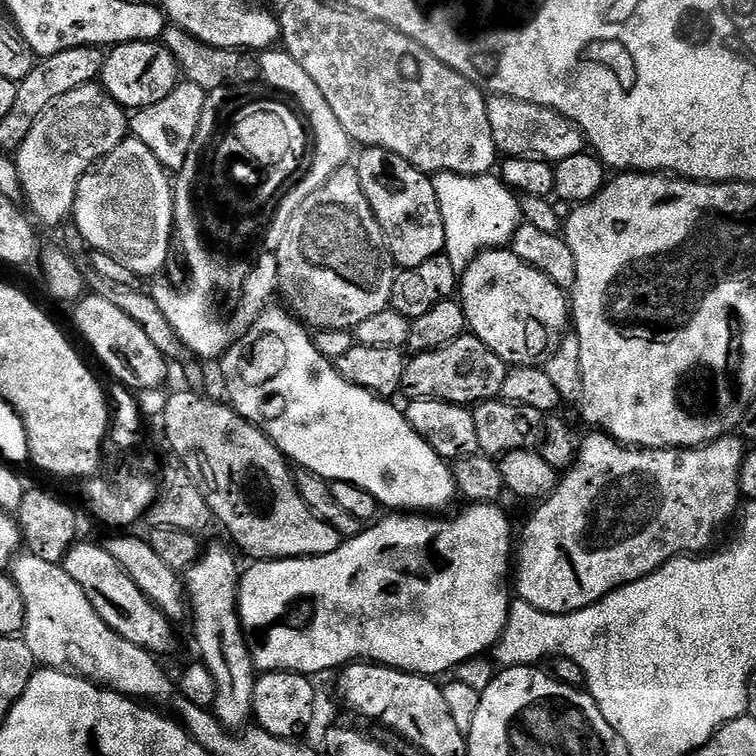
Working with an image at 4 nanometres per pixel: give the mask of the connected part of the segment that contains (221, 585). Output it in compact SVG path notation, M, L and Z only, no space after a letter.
M212 544L209 548L207 545L201 551L199 560L188 567L186 600L190 605L190 616L192 612L192 624L196 627L199 659L206 666L206 670L214 674L214 682L218 686L218 698L214 698L210 710L223 728L240 730L253 719L254 686L258 669L252 660L252 649L246 629L240 624L238 589L242 568L236 565L237 553L225 544Z

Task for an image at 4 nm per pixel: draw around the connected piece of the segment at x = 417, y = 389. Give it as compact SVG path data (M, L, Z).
M465 334L441 348L415 353L405 363L402 392L414 400L444 400L448 404L475 406L481 400L495 400L500 396L508 369L509 365L490 346L476 336Z

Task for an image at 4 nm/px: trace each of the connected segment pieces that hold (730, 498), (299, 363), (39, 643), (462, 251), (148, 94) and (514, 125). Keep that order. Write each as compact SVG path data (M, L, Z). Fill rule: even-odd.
M592 430L589 433L585 440L583 437L579 441L576 460L571 468L567 469L559 477L557 486L551 496L547 497L539 505L541 508L529 518L528 525L524 528L524 533L521 536L519 533L518 547L514 552L515 595L519 599L525 600L530 606L555 616L565 616L571 612L582 610L591 604L597 604L598 601L606 598L614 590L646 578L668 560L674 559L675 556L707 553L715 545L712 543L715 542L716 535L727 526L728 519L732 515L734 515L733 517L737 515L738 509L742 504L740 470L744 461L746 444L739 435L723 436L720 440L703 444L701 448L634 448L627 444L620 444L606 432Z
M266 307L249 332L229 346L219 361L228 387L227 399L237 414L261 428L293 465L309 468L330 482L341 480L362 486L385 509L436 514L452 499L457 499L451 467L408 425L407 415L385 397L375 396L342 378L335 363L318 350L309 329L291 311L281 308Z
M20 554L10 565L10 575L18 590L22 590L22 602L26 602L22 639L30 646L37 665L71 672L141 702L171 698L174 680L164 673L163 666L156 661L159 659L147 648L126 642L122 634L102 622L98 610L90 606L86 590L60 564Z
M437 172L432 185L438 198L442 222L446 230L443 255L454 262L457 270L467 268L474 257L489 248L511 245L512 236L522 223L520 200L503 179L495 175L463 176L453 172Z
M139 40L129 44L117 44L105 55L102 86L118 101L121 108L139 110L162 102L162 98L175 90L181 76L174 54L170 54L170 50L163 43Z
M493 95L488 100L488 117L496 147L505 157L535 156L549 162L559 162L585 151L584 133L574 121L567 120L553 108L516 100L513 96Z

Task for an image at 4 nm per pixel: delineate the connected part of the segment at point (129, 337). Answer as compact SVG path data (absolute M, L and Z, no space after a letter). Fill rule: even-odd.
M88 294L75 305L76 328L84 335L86 343L92 347L92 352L125 384L133 390L144 388L160 388L163 380L168 376L169 361L160 353L158 346L146 338L146 330L125 314L118 310L114 302L106 302L106 298L95 294Z

